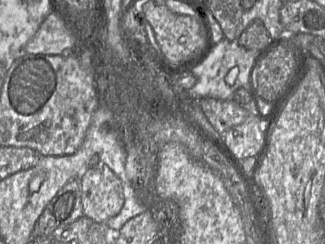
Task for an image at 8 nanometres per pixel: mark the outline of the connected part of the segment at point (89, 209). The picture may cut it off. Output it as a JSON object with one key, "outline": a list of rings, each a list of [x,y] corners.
{"outline":[[[94,166],[80,178],[84,216],[106,223],[116,216],[125,201],[122,181],[108,166]]]}

